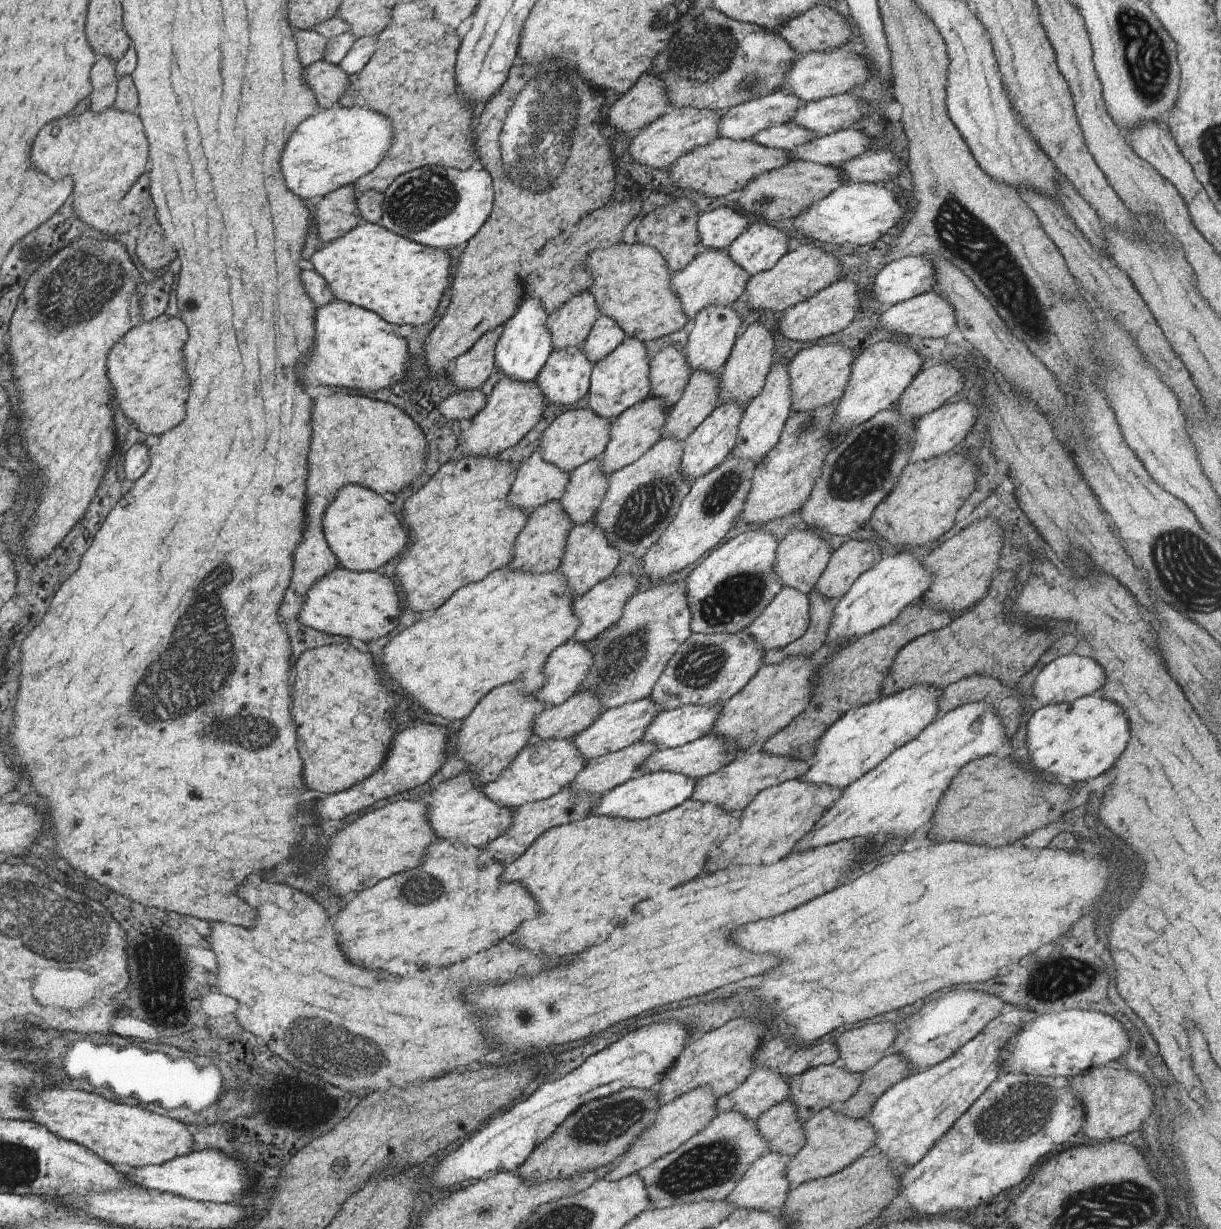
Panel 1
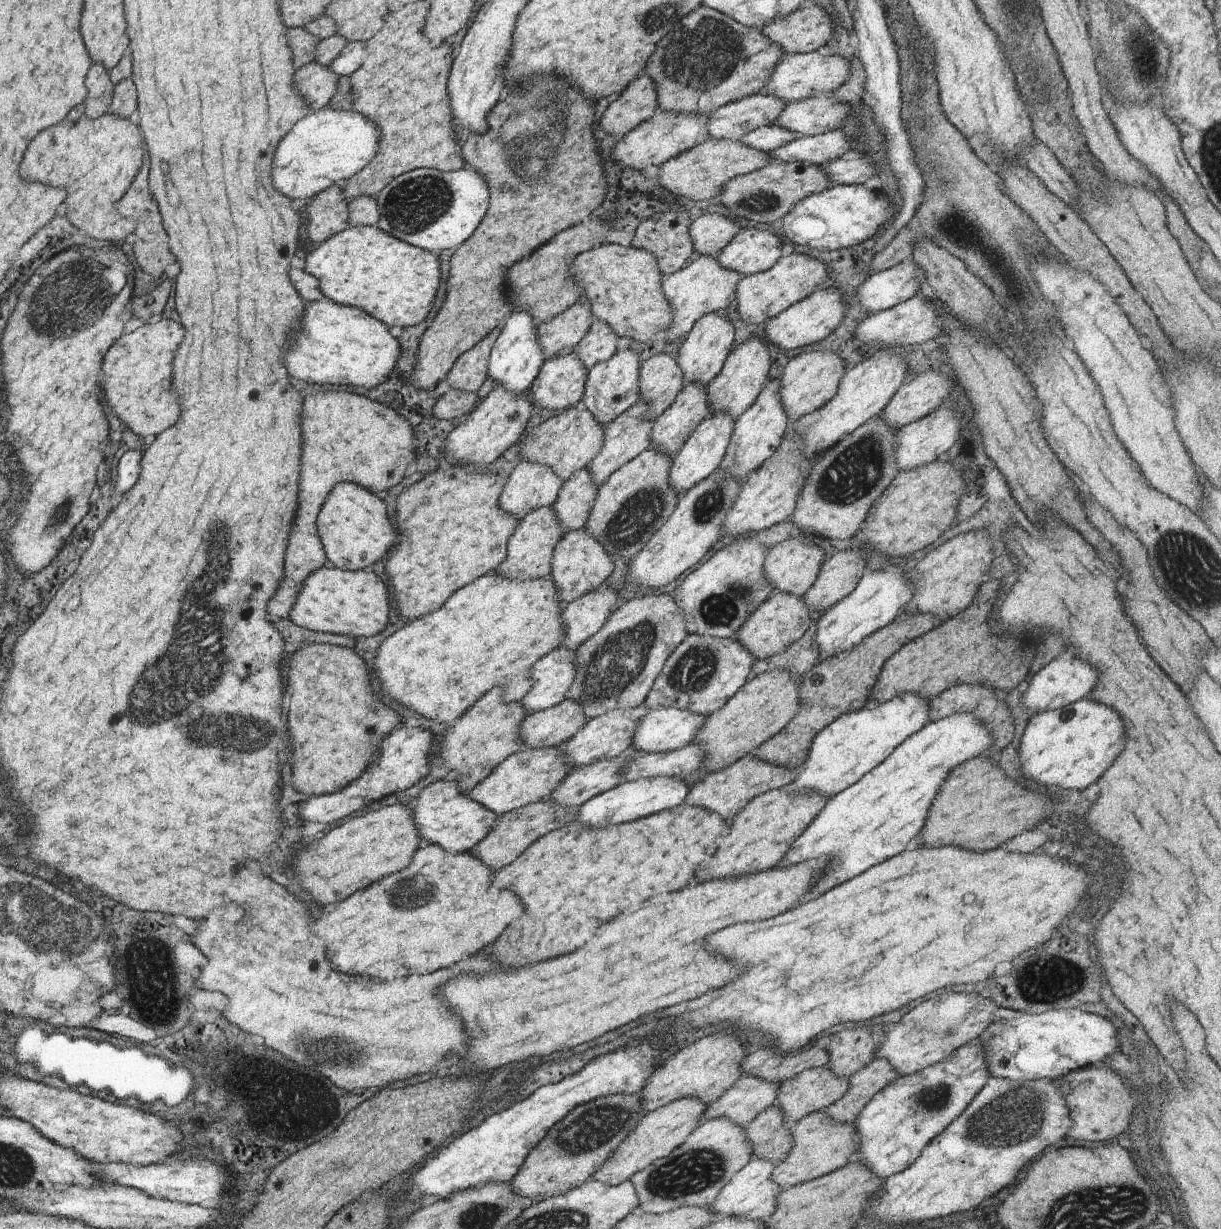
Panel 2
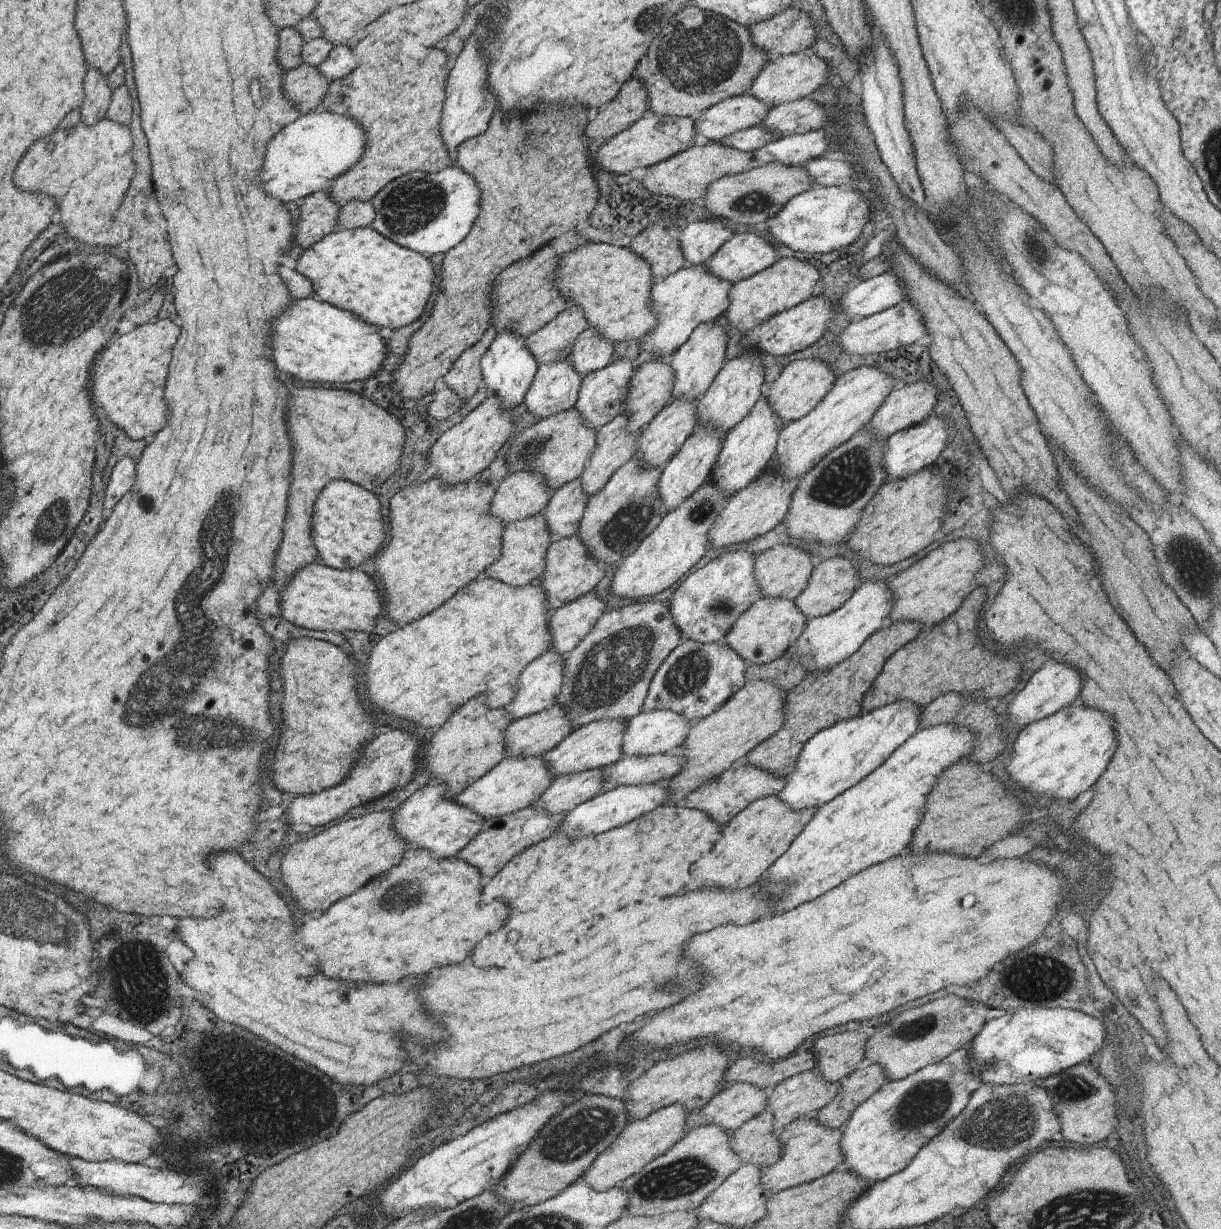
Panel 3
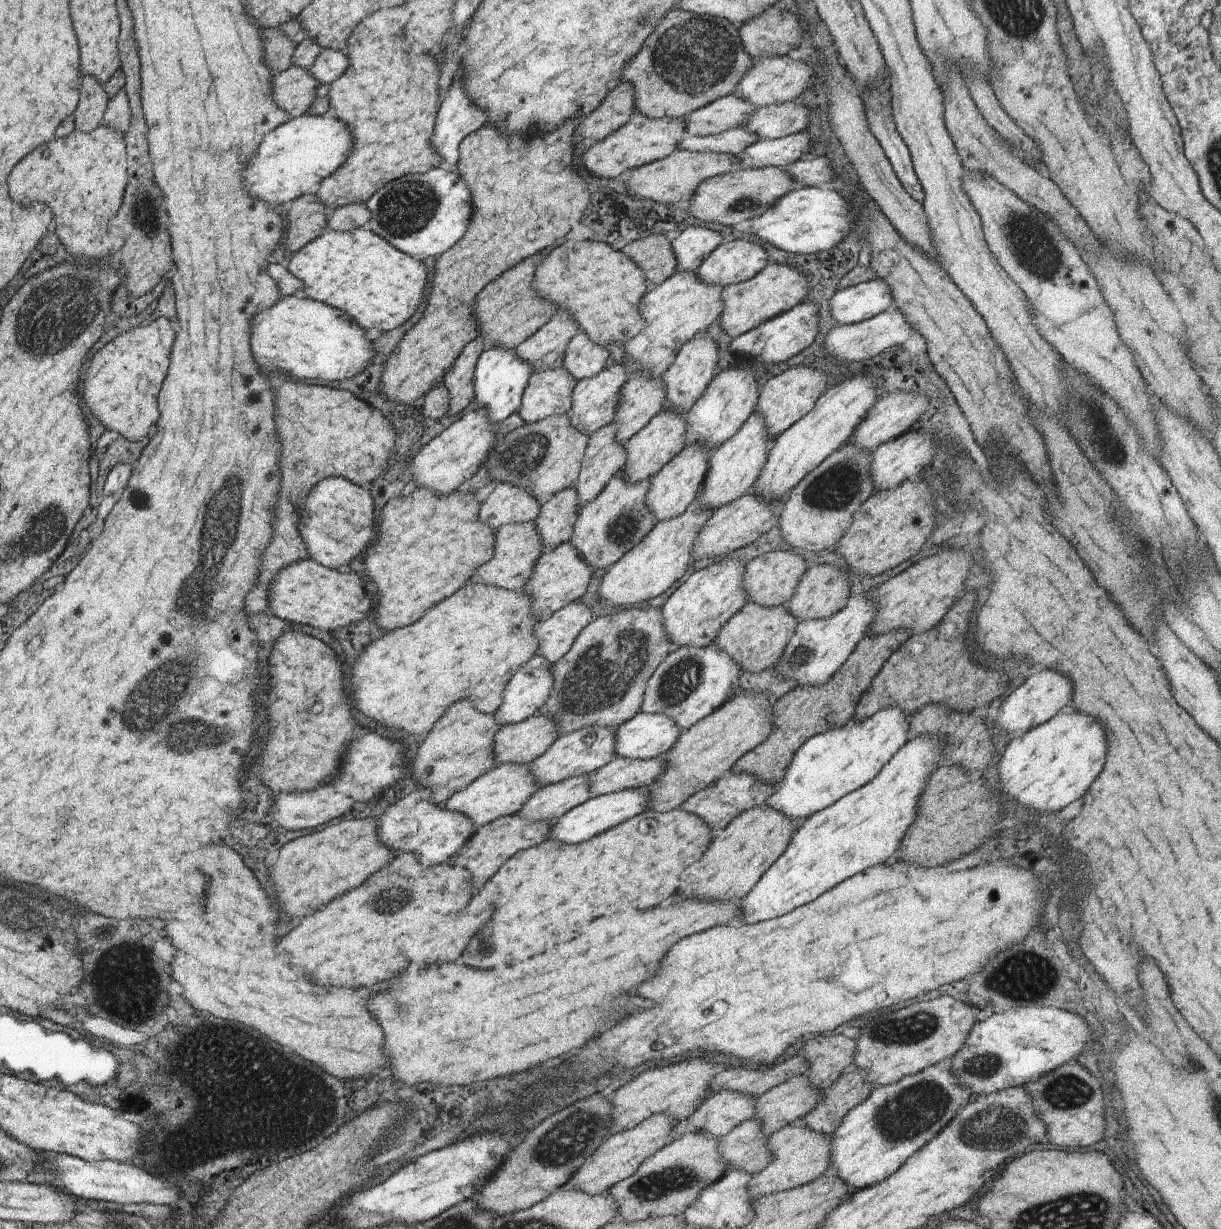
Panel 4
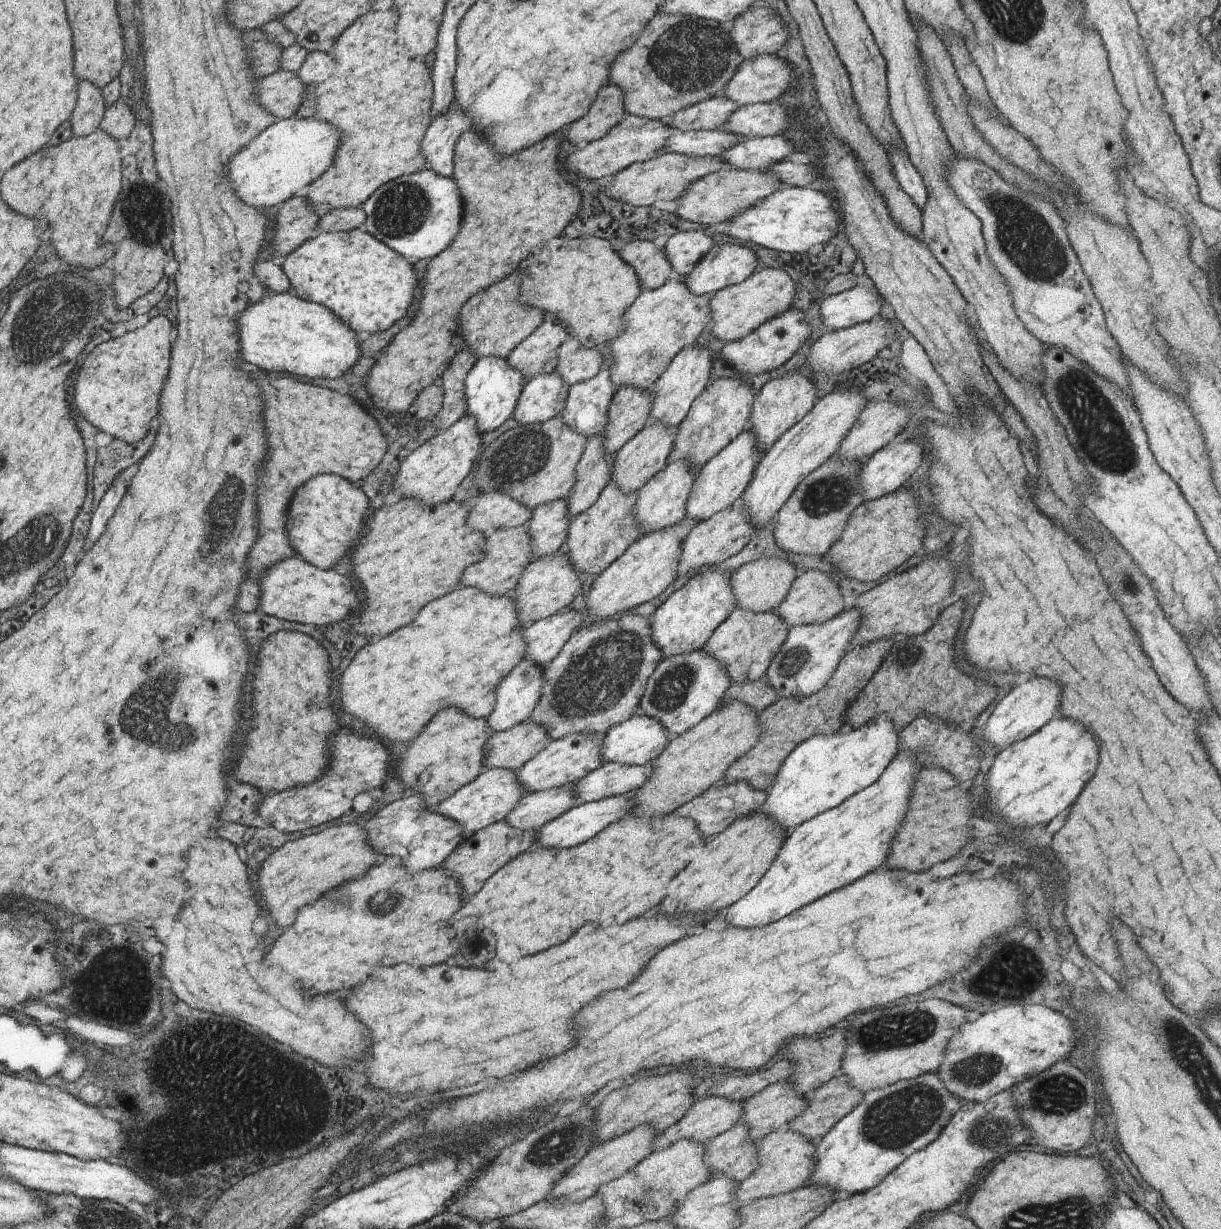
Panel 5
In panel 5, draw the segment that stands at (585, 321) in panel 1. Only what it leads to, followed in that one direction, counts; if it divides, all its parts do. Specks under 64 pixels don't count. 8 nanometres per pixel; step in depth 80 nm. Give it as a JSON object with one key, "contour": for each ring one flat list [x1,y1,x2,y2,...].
{"contour":[[548,314,543,323,522,340,506,360,527,380,537,374,551,373,557,368,560,345,569,336,569,328,554,315]]}

